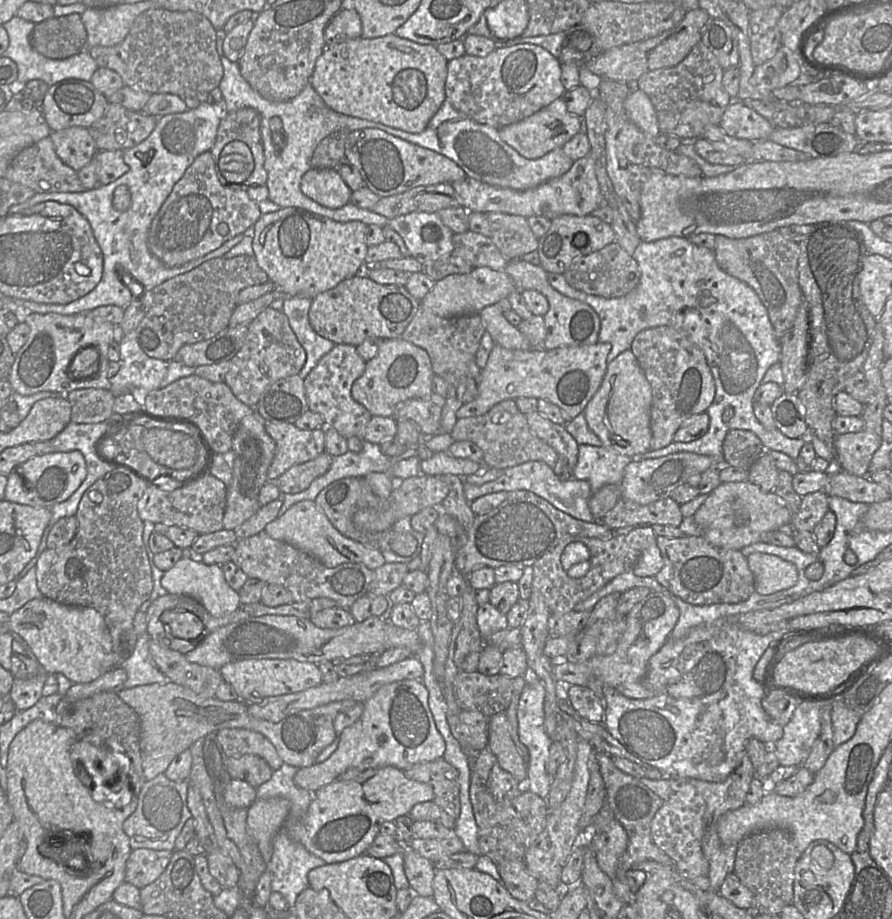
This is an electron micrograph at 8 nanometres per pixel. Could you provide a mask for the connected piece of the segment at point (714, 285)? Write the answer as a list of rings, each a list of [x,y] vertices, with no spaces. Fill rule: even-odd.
[[[668,237],[668,238],[663,238],[659,239],[656,241],[652,242],[644,242],[642,241],[635,249],[634,253],[632,254],[632,257],[637,261],[639,270],[641,272],[641,278],[640,282],[637,285],[635,289],[633,289],[631,292],[628,294],[618,297],[618,298],[603,298],[599,296],[593,296],[593,295],[588,295],[580,290],[576,290],[573,287],[571,287],[567,282],[563,274],[556,274],[556,273],[548,273],[548,282],[551,285],[552,288],[554,288],[556,291],[560,292],[561,294],[578,300],[582,303],[585,303],[589,305],[591,308],[594,309],[594,311],[598,314],[600,318],[600,331],[599,331],[599,342],[600,343],[610,343],[612,345],[611,350],[609,352],[609,355],[607,356],[607,363],[611,362],[614,360],[619,354],[626,350],[630,350],[633,339],[635,336],[642,330],[648,329],[648,328],[654,328],[657,326],[670,326],[673,327],[679,331],[682,331],[686,333],[689,338],[704,352],[704,355],[707,360],[707,364],[711,370],[711,373],[714,378],[715,382],[715,398],[713,403],[708,407],[705,413],[708,414],[710,418],[710,424],[709,424],[709,429],[708,432],[701,438],[694,440],[692,442],[672,442],[668,446],[658,449],[658,450],[653,450],[650,449],[648,452],[643,453],[643,454],[638,454],[635,456],[630,456],[633,457],[634,460],[643,460],[643,459],[651,459],[651,458],[660,458],[669,454],[674,454],[678,452],[692,452],[700,455],[706,455],[706,456],[711,456],[715,459],[721,459],[723,457],[723,442],[728,434],[729,431],[731,430],[748,430],[756,434],[759,439],[762,441],[762,444],[765,448],[765,450],[771,451],[779,451],[784,454],[787,454],[793,459],[796,459],[802,447],[805,445],[807,439],[806,438],[788,438],[784,436],[780,431],[778,430],[771,430],[769,431],[755,416],[754,411],[753,411],[753,403],[754,403],[754,395],[759,386],[762,384],[763,377],[767,370],[775,363],[780,362],[781,358],[781,342],[780,339],[776,336],[772,323],[770,321],[767,309],[765,306],[762,304],[761,300],[755,293],[755,291],[747,285],[745,282],[729,275],[725,271],[723,271],[716,259],[715,259],[715,254],[713,250],[704,248],[704,247],[699,247],[696,246],[695,244],[692,243],[692,241],[689,238],[683,238],[683,237]],[[727,407],[733,407],[734,409],[734,415],[733,417],[728,421],[724,422],[722,419],[722,415],[724,413],[724,410]]]

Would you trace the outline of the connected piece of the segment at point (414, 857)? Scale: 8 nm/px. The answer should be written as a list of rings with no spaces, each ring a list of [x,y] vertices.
[[[402,846],[402,851],[409,888],[417,896],[432,897],[432,883],[436,872],[434,863],[406,846]]]

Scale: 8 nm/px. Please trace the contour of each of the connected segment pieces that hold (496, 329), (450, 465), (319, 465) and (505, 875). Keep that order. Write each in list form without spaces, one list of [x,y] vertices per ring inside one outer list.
[[[497,305],[486,306],[478,315],[495,344],[513,350],[531,349],[528,339],[508,322]]]
[[[448,451],[436,453],[430,459],[420,462],[421,475],[427,476],[456,475],[466,477],[476,474],[482,466],[483,462],[456,458]]]
[[[322,453],[313,460],[294,465],[276,478],[273,482],[281,493],[296,494],[306,490],[318,477],[324,475],[330,468],[333,457]]]
[[[523,859],[506,860],[498,867],[500,882],[514,898],[523,902],[534,898],[539,881],[528,872]]]

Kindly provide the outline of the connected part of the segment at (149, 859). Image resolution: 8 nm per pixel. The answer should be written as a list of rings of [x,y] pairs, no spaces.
[[[134,849],[125,870],[125,881],[139,889],[153,883],[167,868],[174,852],[168,850]]]

